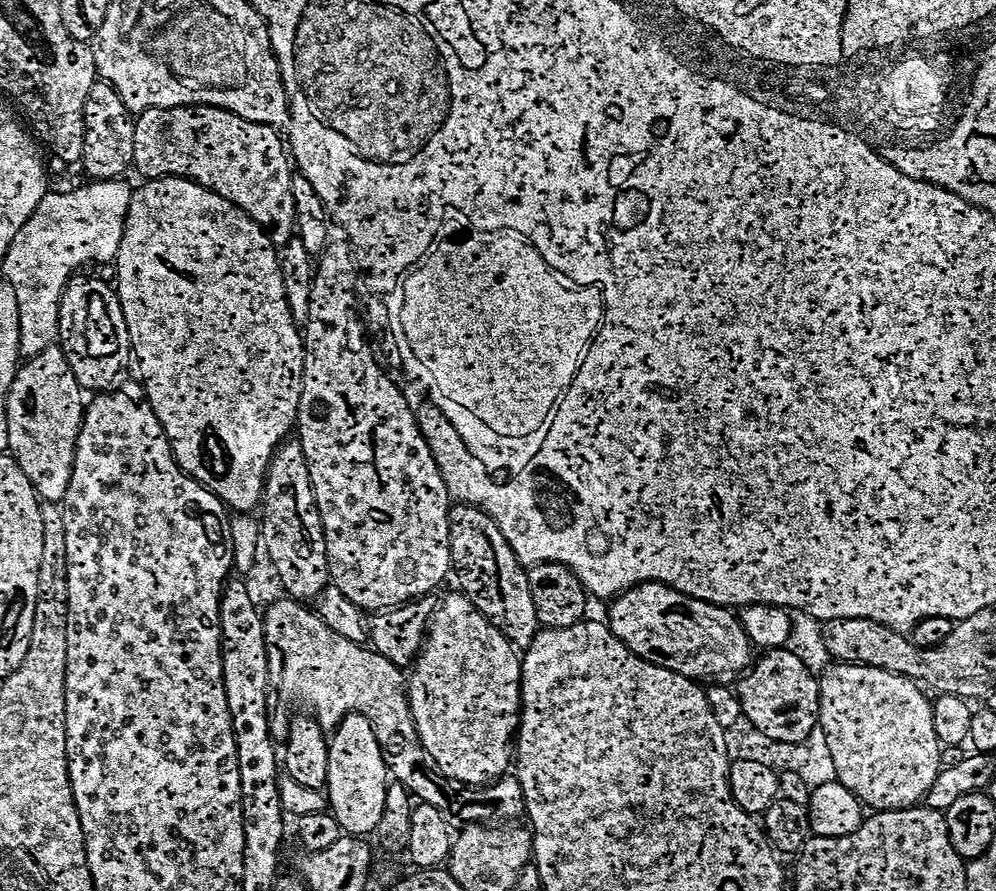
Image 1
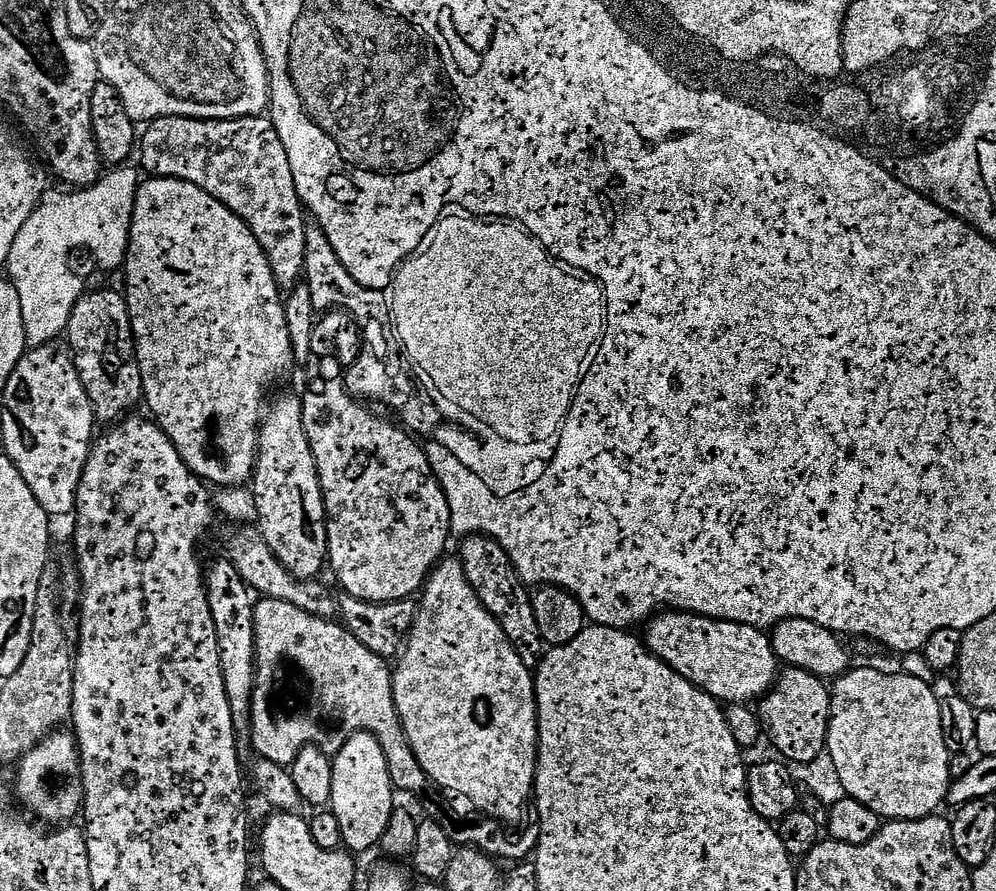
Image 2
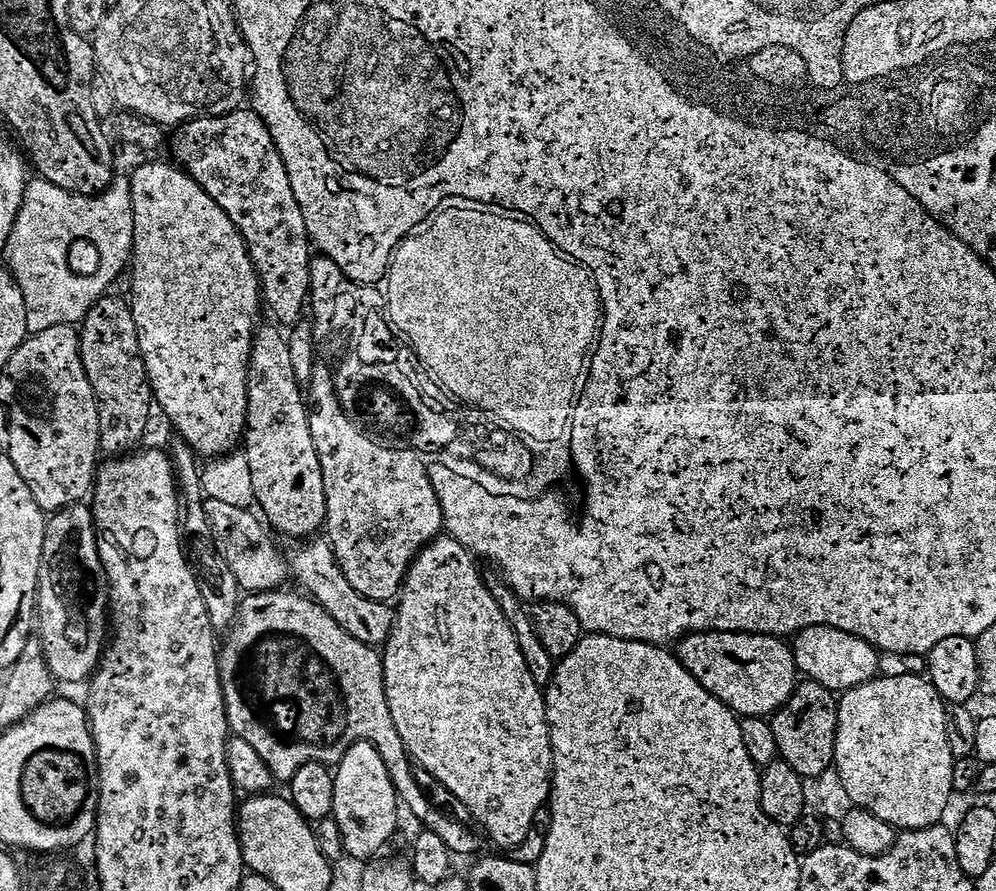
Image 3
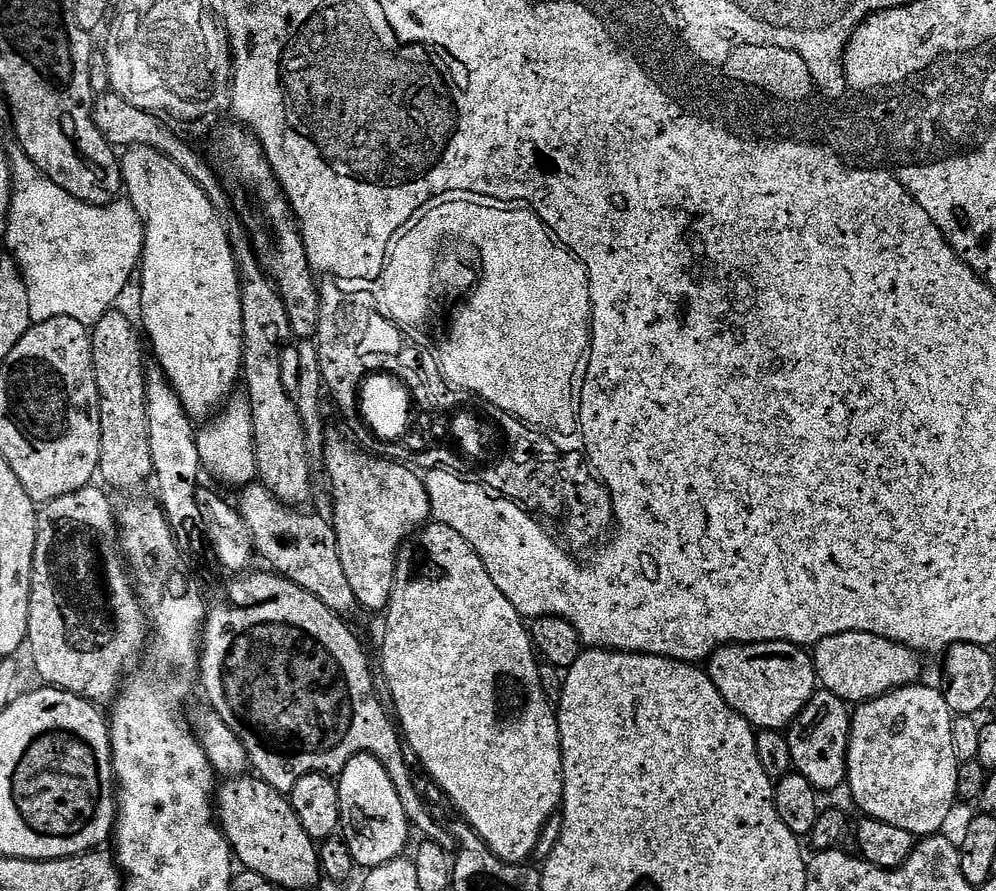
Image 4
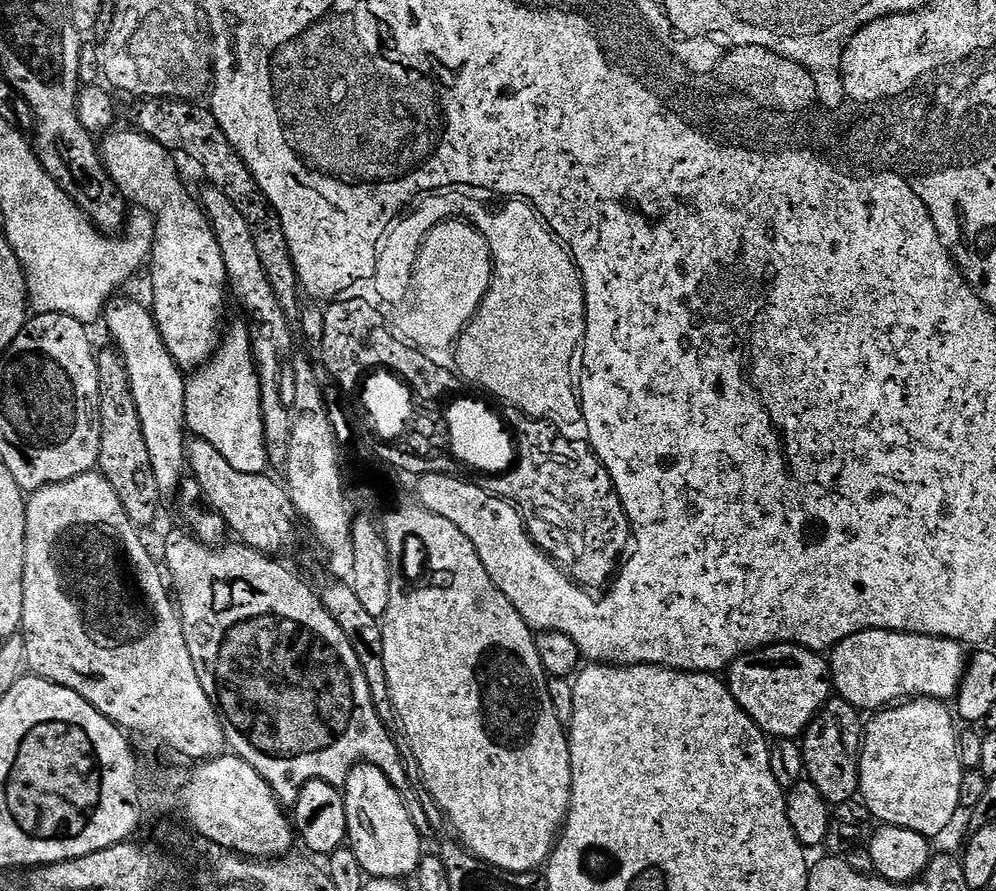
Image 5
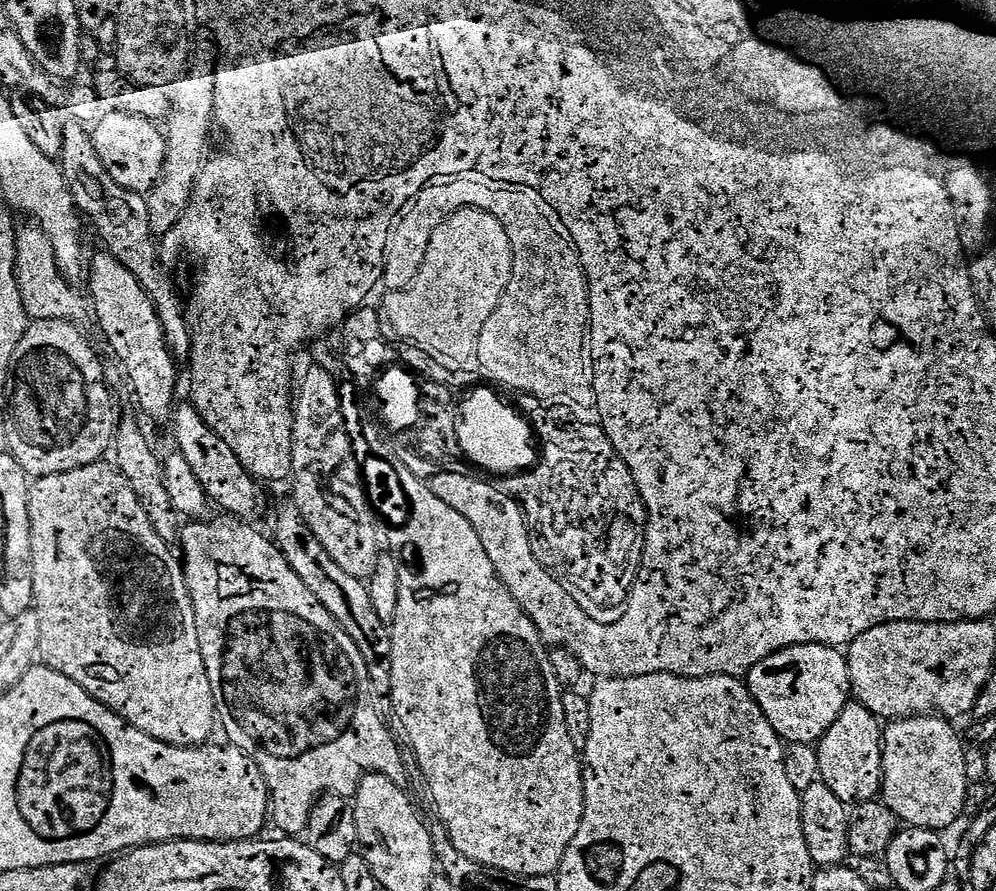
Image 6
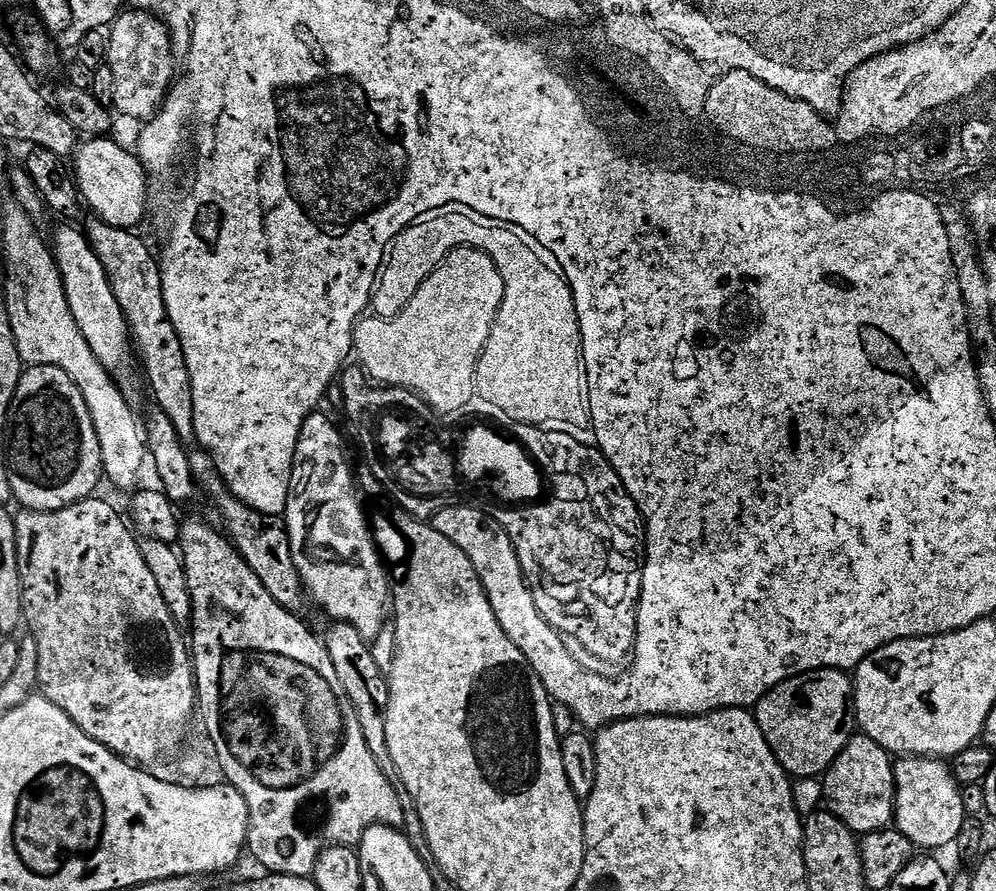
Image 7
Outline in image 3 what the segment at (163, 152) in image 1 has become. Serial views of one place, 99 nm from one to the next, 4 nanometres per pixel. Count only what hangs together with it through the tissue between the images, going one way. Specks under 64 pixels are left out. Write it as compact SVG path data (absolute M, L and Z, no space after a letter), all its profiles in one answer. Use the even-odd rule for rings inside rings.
M239 110L226 113L225 116L201 116L200 119L181 124L174 134L176 137L170 140L171 159L195 178L198 186L202 186L202 190L206 190L206 194L210 194L218 206L222 206L222 210L242 234L252 265L260 276L263 303L267 311L269 308L276 315L275 323L280 326L301 323L305 319L306 305L312 294L310 266L314 259L314 248L308 239L302 206L298 206L298 198L294 198L294 186L290 186L286 162L262 118L255 110Z

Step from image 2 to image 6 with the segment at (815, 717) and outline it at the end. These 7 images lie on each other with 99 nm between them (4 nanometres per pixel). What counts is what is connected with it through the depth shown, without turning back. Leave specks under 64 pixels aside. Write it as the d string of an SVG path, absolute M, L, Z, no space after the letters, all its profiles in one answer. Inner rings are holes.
M850 702L838 714L834 726L818 741L816 748L819 779L846 806L879 797L882 792L882 724L866 706Z

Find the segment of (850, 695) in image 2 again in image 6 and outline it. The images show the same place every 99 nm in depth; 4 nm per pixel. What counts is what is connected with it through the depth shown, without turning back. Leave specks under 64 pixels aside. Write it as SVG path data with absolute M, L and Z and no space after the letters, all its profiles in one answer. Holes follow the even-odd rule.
M940 714L897 718L882 732L882 751L884 766L882 769L882 803L894 813L897 821L913 828L931 828L945 830L960 816L964 808L964 799L968 796L970 779L966 774L964 761L965 745L960 744L956 732L949 721Z

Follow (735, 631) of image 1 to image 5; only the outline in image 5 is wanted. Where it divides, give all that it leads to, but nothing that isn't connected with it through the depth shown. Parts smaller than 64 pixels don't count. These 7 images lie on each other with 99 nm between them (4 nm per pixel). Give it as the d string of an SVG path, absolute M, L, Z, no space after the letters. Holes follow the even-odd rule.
M783 642L758 648L732 661L726 683L740 709L772 738L799 737L834 692L829 661L821 653Z

